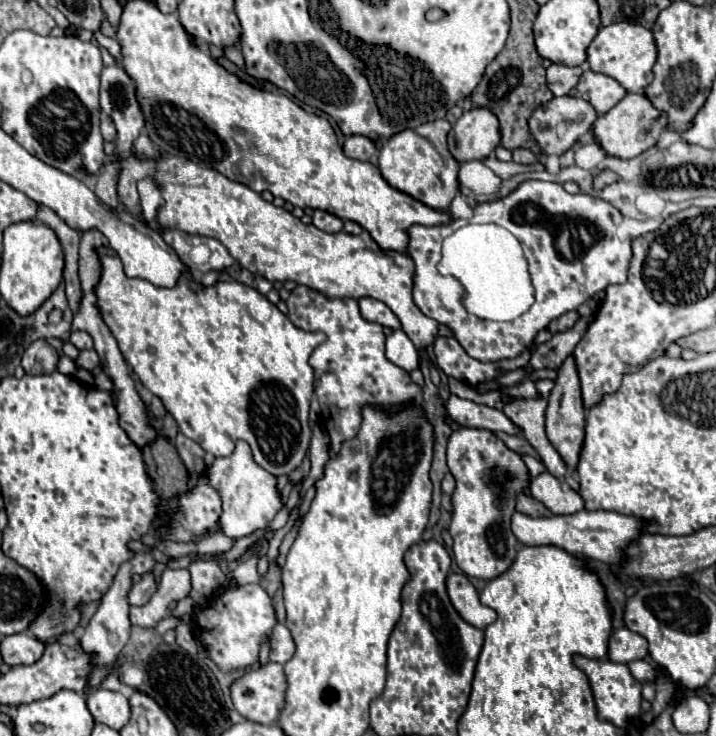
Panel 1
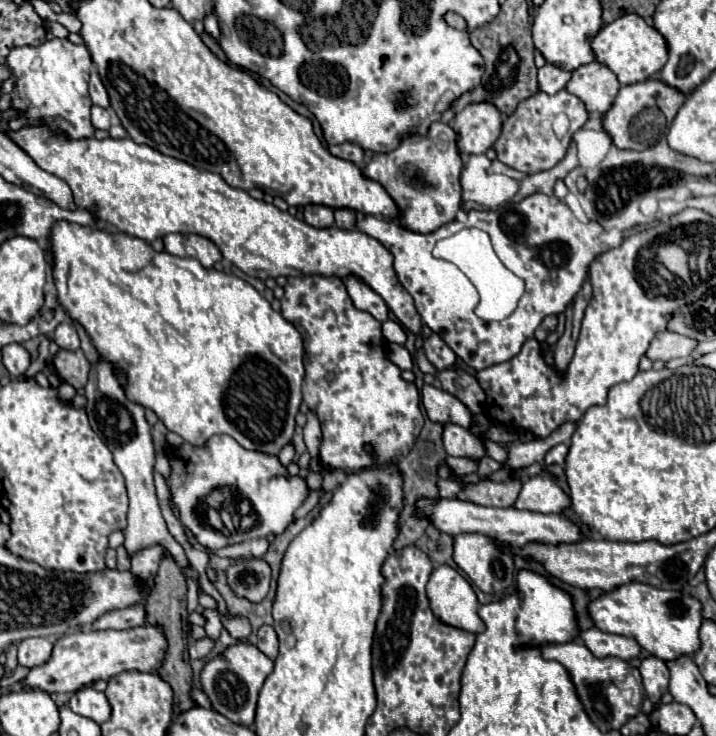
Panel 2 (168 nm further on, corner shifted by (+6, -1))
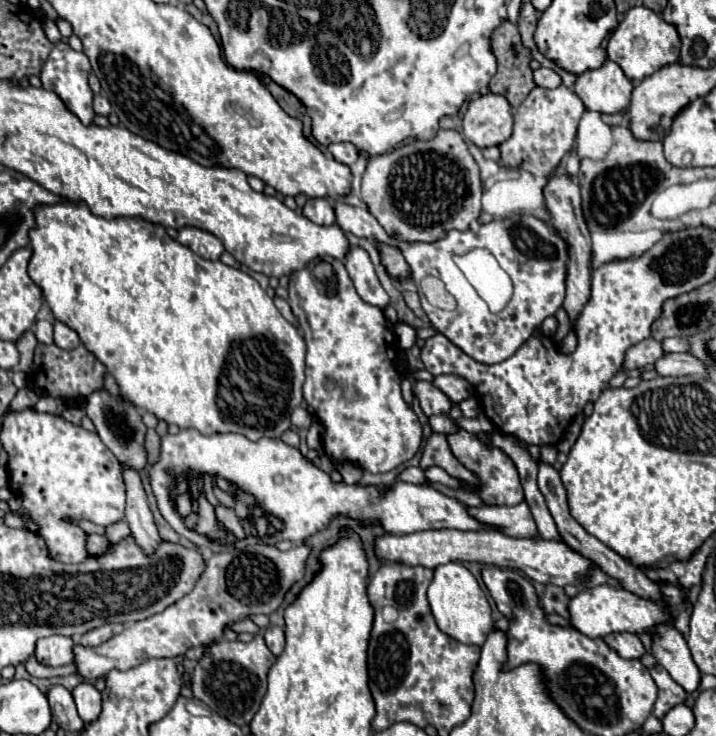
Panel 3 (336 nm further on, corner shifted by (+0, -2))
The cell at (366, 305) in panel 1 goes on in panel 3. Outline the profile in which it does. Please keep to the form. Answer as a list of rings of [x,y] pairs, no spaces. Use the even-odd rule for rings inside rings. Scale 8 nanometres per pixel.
[[[349,245],[349,251],[345,255],[345,267],[363,301],[377,305],[379,309],[385,309],[389,305],[389,295],[383,291],[375,267],[363,247]]]

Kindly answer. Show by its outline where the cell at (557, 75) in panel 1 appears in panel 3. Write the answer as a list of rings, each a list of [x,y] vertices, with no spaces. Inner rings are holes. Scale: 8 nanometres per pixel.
[[[535,69],[533,79],[537,87],[545,87],[545,89],[555,89],[561,85],[561,77],[551,69]]]

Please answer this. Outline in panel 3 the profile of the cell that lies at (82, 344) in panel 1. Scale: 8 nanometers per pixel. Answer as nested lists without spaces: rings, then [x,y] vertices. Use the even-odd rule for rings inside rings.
[[[57,321],[53,327],[55,327],[53,339],[55,339],[55,345],[57,345],[57,347],[61,347],[61,349],[75,349],[75,347],[81,345],[77,333],[75,333],[71,327],[67,327],[67,325],[59,323],[59,321]]]

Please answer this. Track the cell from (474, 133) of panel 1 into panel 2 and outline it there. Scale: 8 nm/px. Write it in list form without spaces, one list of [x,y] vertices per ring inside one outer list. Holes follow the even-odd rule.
[[[469,104],[455,116],[457,148],[463,154],[485,154],[501,134],[501,112],[493,104]]]

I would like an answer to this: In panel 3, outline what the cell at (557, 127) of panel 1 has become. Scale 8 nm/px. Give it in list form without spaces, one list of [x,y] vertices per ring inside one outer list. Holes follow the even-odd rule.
[[[559,85],[557,89],[535,87],[527,95],[527,99],[515,109],[513,135],[499,145],[501,161],[511,169],[529,171],[533,175],[551,173],[561,163],[563,155],[569,153],[573,147],[583,109],[583,101],[565,85]]]

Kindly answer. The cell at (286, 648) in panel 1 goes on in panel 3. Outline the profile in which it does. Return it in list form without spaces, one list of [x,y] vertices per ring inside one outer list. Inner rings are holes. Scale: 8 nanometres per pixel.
[[[271,625],[271,627],[265,629],[263,637],[265,637],[265,643],[267,643],[267,647],[271,649],[273,655],[279,655],[283,651],[283,647],[285,647],[285,631],[283,629]]]

